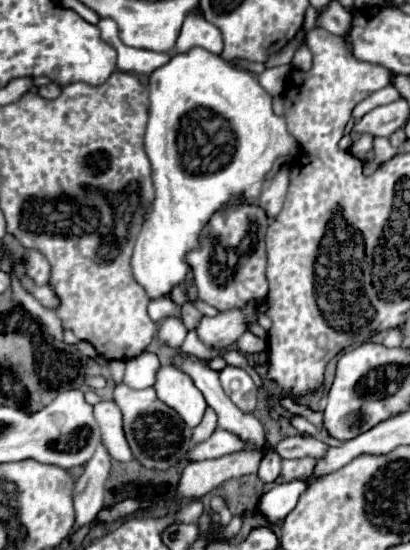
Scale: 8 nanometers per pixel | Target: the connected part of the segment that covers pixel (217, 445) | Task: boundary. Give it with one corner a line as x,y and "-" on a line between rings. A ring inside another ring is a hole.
216,430
206,442
202,444
196,444
188,456
190,462
194,460
206,460
206,458
220,458
220,456
226,456
226,454
232,454
232,452
238,452
238,450
244,450
248,448
250,442
238,438
236,434
232,432
226,432
226,430

